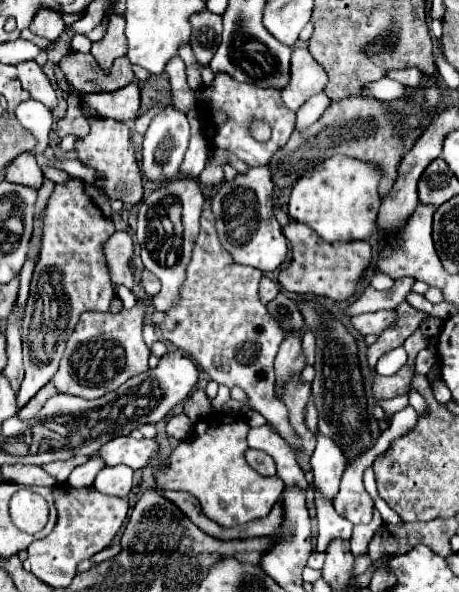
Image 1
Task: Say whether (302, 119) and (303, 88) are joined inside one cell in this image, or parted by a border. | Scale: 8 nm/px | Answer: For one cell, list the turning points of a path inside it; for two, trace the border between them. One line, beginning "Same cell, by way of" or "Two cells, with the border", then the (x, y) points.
Two cells, with the border (296, 114), (299, 112), (299, 109), (313, 95), (324, 92)

